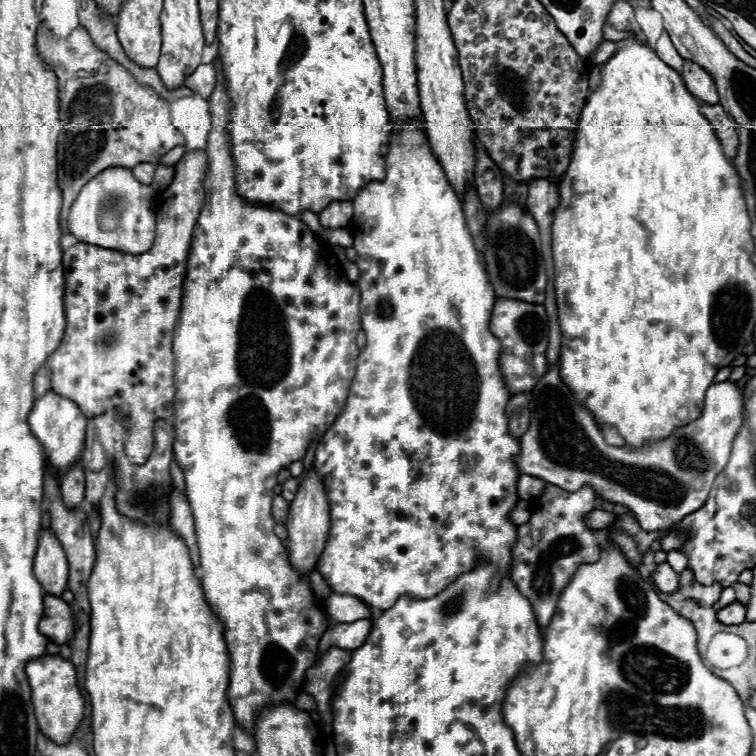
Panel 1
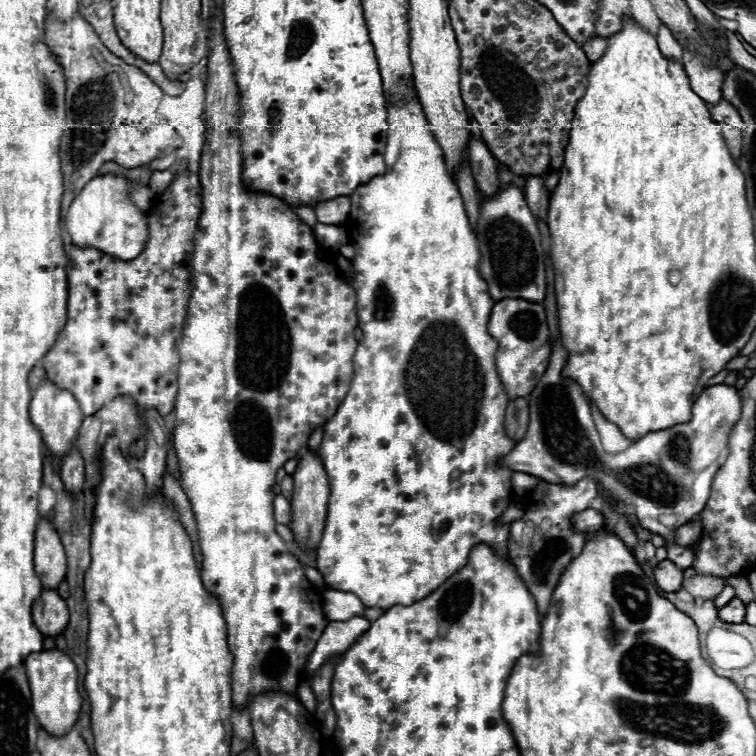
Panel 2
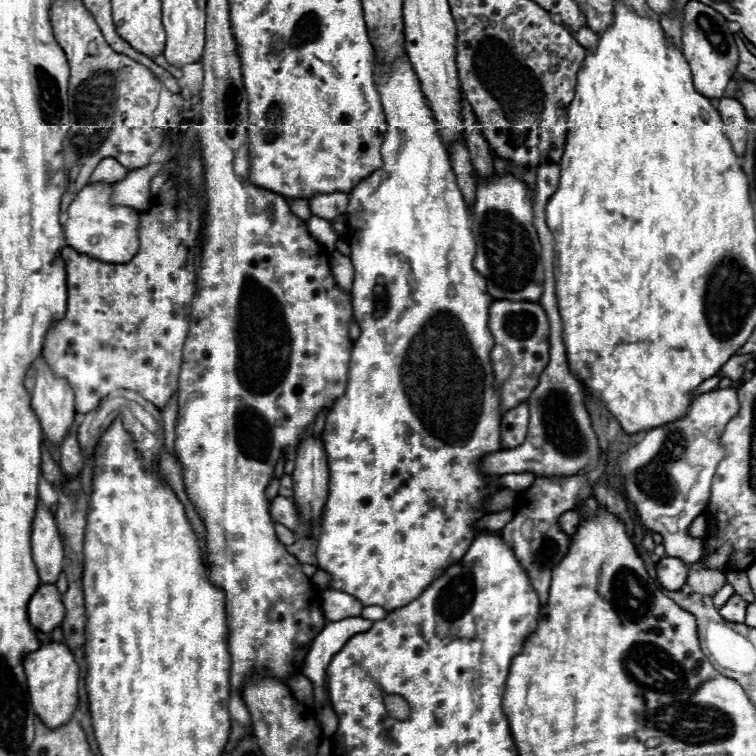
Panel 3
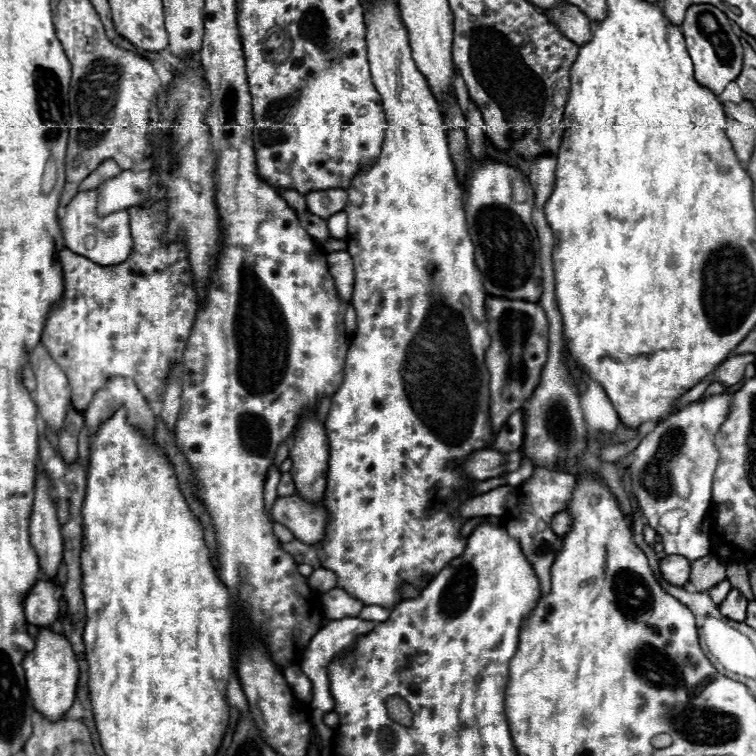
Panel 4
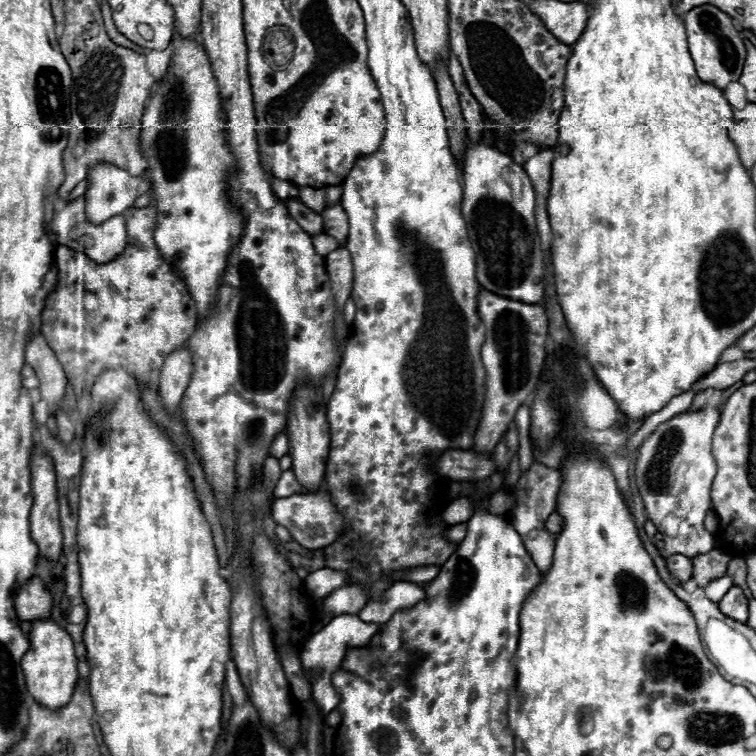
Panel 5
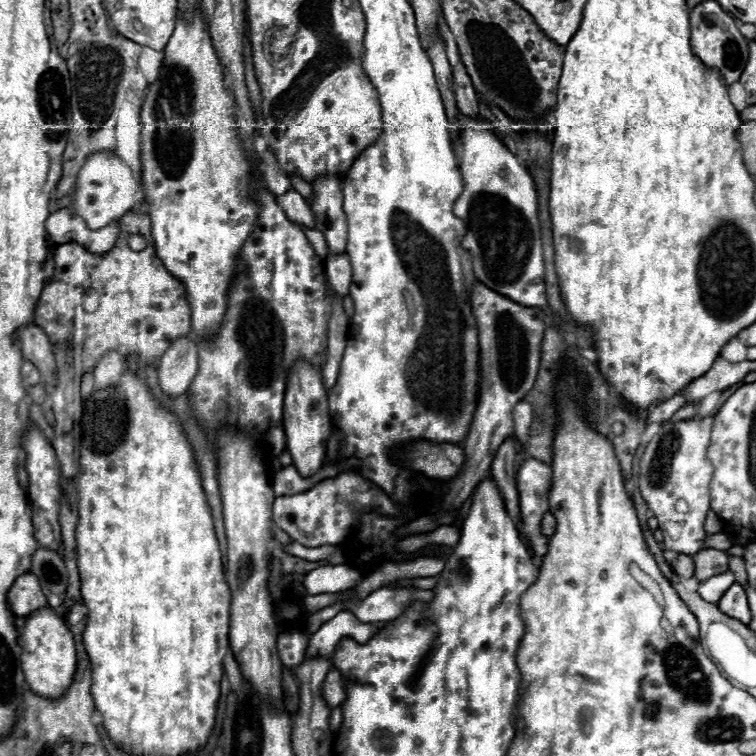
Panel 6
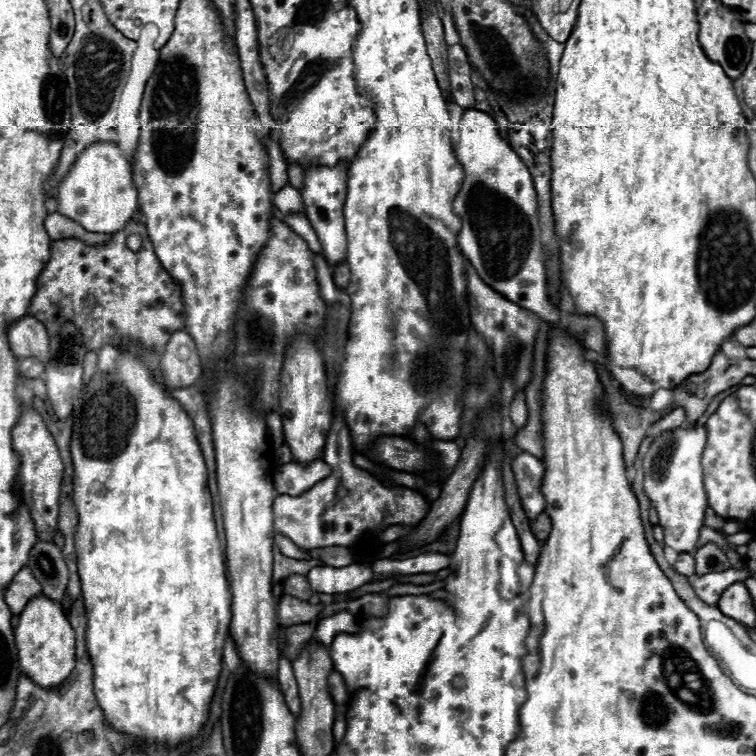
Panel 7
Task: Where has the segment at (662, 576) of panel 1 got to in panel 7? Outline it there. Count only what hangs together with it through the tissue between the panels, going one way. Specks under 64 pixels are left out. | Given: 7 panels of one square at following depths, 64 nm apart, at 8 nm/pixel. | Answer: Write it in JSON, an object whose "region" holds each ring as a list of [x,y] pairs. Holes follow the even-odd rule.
{"region":[[[686,552],[680,554],[678,560],[676,560],[676,564],[674,564],[674,568],[676,568],[678,574],[692,576],[694,574],[694,556],[692,554],[686,554]]]}

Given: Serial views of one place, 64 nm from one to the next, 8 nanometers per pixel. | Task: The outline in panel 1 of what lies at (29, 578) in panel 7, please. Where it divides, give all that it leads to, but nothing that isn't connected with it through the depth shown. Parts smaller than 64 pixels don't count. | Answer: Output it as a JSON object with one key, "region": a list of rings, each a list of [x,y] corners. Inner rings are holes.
{"region":[[[44,596],[44,616],[40,620],[40,632],[56,644],[66,644],[74,638],[72,610],[62,598]]]}

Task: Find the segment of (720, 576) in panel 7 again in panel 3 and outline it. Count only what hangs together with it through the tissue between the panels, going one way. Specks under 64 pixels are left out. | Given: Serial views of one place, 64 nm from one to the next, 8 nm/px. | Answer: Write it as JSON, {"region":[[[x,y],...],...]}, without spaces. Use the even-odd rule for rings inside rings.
{"region":[[[724,584],[714,596],[712,596],[712,600],[714,600],[714,606],[716,608],[720,608],[720,606],[724,606],[724,602],[730,598],[734,594],[734,588],[730,586],[730,584]]]}

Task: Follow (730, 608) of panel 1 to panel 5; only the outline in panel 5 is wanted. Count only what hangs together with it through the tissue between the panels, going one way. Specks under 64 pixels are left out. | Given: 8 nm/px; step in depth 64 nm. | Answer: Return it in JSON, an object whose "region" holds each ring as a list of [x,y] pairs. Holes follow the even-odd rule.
{"region":[[[732,586],[726,596],[718,602],[722,614],[736,622],[746,622],[748,620],[748,598],[742,594],[738,586]]]}

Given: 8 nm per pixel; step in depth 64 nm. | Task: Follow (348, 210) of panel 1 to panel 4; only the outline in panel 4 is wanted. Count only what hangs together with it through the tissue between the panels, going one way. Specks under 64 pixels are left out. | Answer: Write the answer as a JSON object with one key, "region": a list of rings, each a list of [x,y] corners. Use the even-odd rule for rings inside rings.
{"region":[[[340,188],[306,194],[308,210],[320,218],[328,218],[336,212],[342,212],[346,208],[346,200],[348,200],[348,192]]]}

